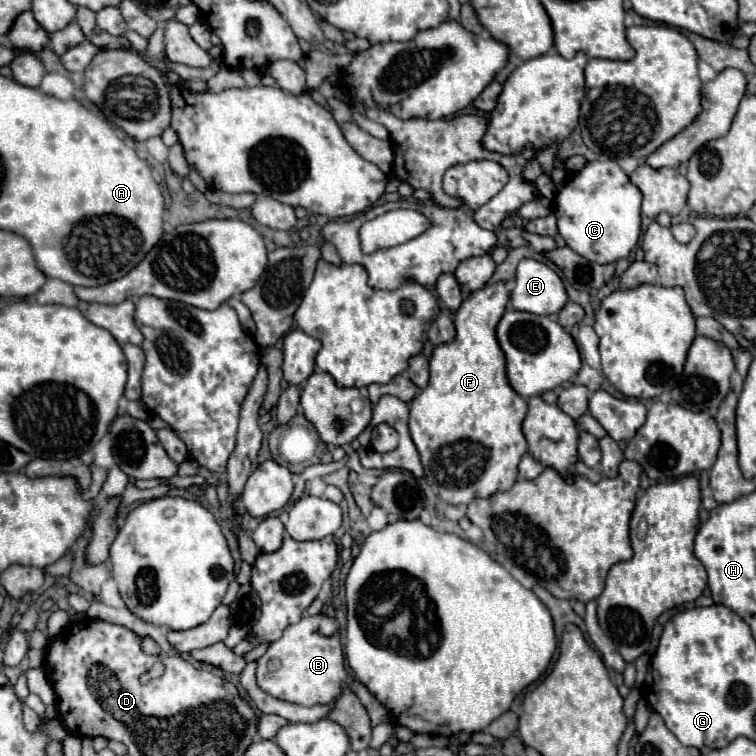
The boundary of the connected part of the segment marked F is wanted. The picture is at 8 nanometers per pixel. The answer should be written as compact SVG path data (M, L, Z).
M503 282L485 286L473 292L455 312L455 340L439 344L431 356L431 380L411 402L409 430L421 456L425 478L437 488L437 494L447 504L469 504L475 498L489 498L497 490L509 490L517 480L517 464L527 452L527 440L521 432L521 420L527 412L527 402L513 390L505 376L505 356L495 338L495 326L501 320L507 304L507 288Z

